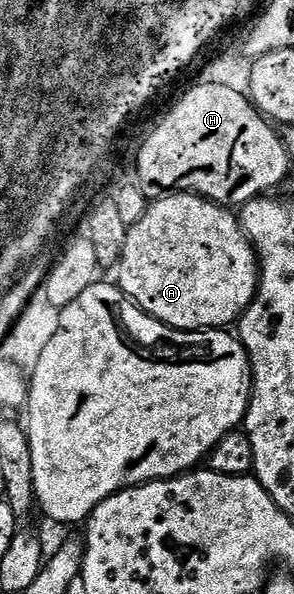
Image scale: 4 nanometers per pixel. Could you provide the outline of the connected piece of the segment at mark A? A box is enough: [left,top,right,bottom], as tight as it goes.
[117,193,261,333]

